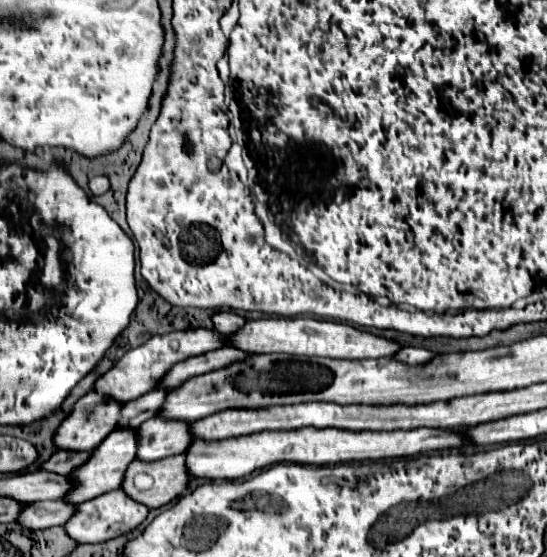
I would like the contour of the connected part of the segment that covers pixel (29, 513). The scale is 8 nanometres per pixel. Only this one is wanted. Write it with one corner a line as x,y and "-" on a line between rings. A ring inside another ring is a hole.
64,501
26,503
18,515
18,525
34,531
46,529
66,523
66,519
70,519
72,513
74,513
74,505
68,505

